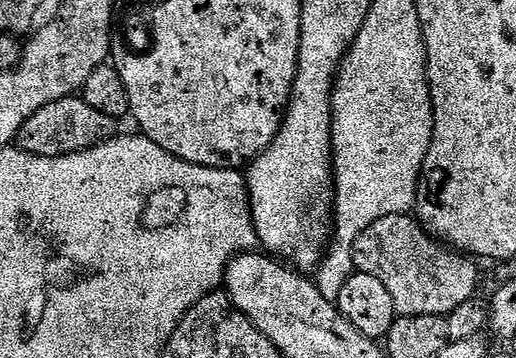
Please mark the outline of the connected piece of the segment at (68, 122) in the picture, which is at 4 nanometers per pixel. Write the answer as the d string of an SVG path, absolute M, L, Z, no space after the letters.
M82 97L61 98L52 104L44 104L40 112L28 116L28 120L18 132L16 146L29 154L49 158L75 154L105 142L107 138L115 137L114 126L115 119L109 118L104 112L96 112L96 108L92 108L92 104L85 102Z

